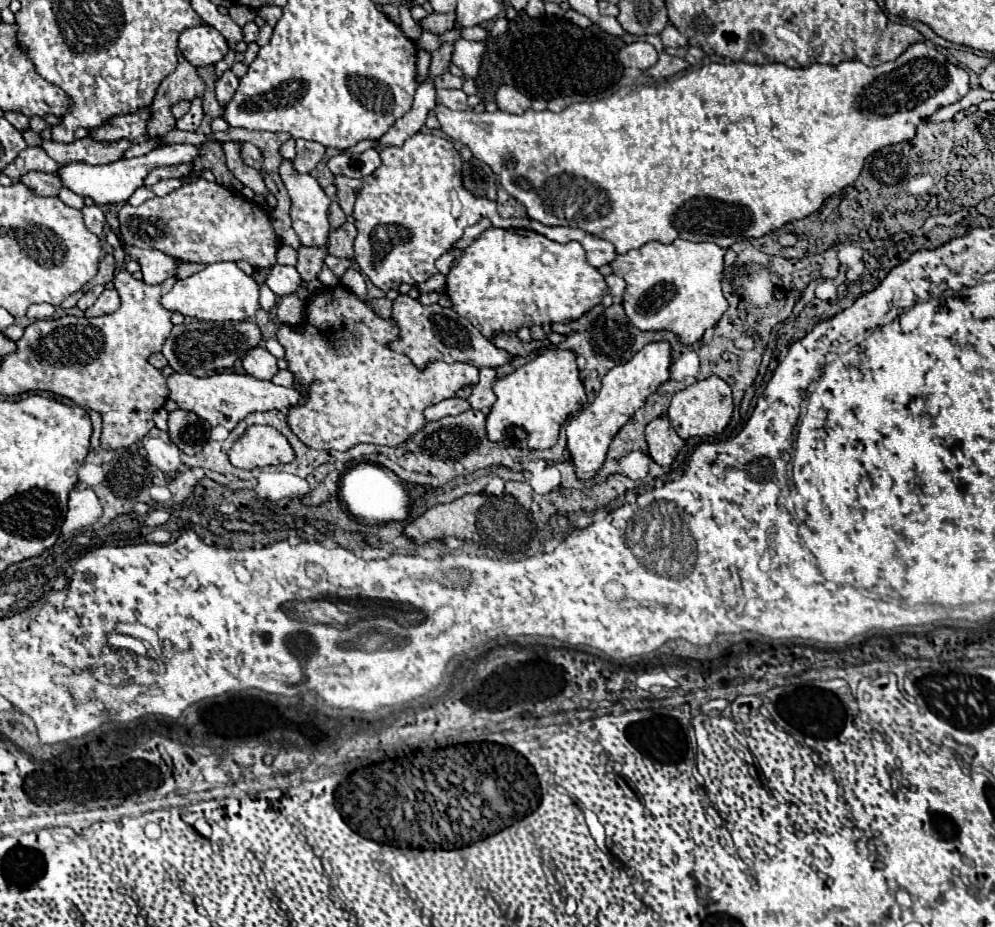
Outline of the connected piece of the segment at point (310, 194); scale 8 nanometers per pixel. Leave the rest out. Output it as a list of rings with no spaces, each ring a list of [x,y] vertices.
[[[282,160],[278,174],[288,190],[290,196],[290,218],[292,218],[292,228],[298,234],[301,245],[306,247],[320,247],[327,243],[330,234],[330,224],[328,224],[328,206],[332,200],[326,196],[324,188],[312,178],[310,174],[300,174],[294,170],[294,164],[290,160]]]

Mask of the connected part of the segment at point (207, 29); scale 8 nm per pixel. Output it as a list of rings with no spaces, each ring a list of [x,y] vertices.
[[[206,24],[184,30],[178,38],[178,48],[182,56],[196,68],[216,64],[228,52],[224,36],[216,28]]]

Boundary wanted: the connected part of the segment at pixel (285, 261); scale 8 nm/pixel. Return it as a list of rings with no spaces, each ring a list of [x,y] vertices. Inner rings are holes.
[[[280,244],[276,254],[277,263],[280,265],[295,266],[297,263],[298,252],[290,246]]]

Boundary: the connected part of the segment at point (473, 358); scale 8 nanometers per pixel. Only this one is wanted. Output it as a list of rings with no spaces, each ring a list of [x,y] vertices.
[[[400,294],[394,300],[394,310],[392,310],[392,322],[398,326],[398,338],[388,344],[390,350],[406,354],[416,368],[424,370],[430,362],[444,360],[444,362],[464,362],[472,364],[476,368],[498,368],[508,362],[512,362],[512,356],[498,348],[494,342],[484,338],[480,330],[476,330],[470,322],[464,318],[456,316],[452,308],[442,308],[438,304],[432,306],[422,306],[418,300]]]

